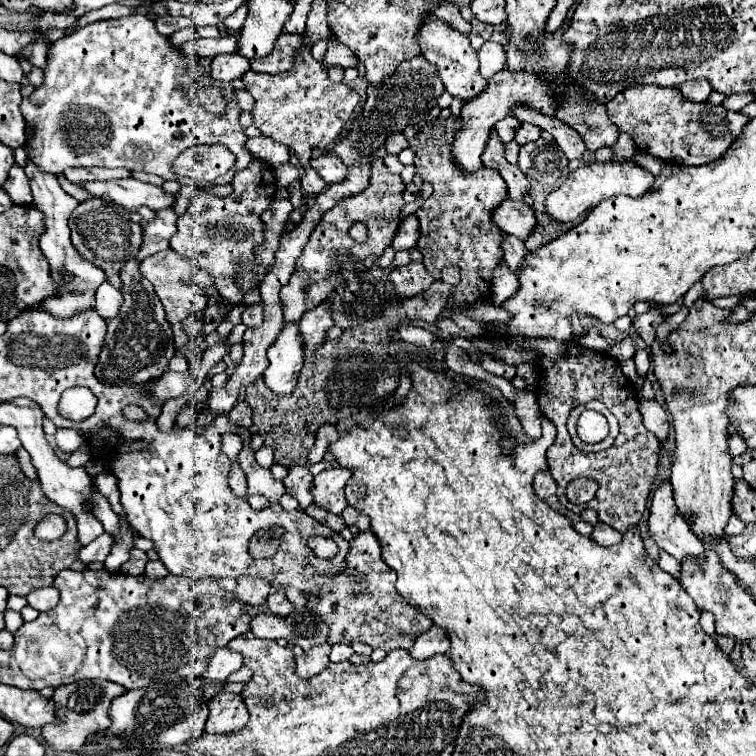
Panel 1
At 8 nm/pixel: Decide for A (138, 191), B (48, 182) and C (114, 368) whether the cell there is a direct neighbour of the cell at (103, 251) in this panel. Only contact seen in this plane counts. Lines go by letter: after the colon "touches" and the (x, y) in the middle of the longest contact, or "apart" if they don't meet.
A: touches (119, 205)
B: touches (77, 250)
C: touches (123, 264)

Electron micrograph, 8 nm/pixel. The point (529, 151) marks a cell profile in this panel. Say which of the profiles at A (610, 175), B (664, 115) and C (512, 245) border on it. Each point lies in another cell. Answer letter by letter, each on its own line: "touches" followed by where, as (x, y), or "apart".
A: touches (559, 184)
B: apart
C: apart

